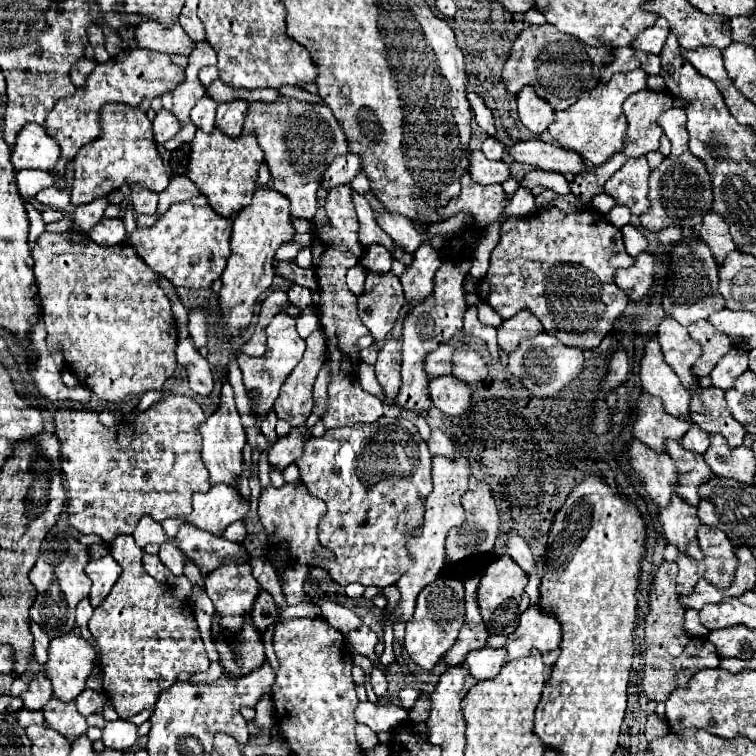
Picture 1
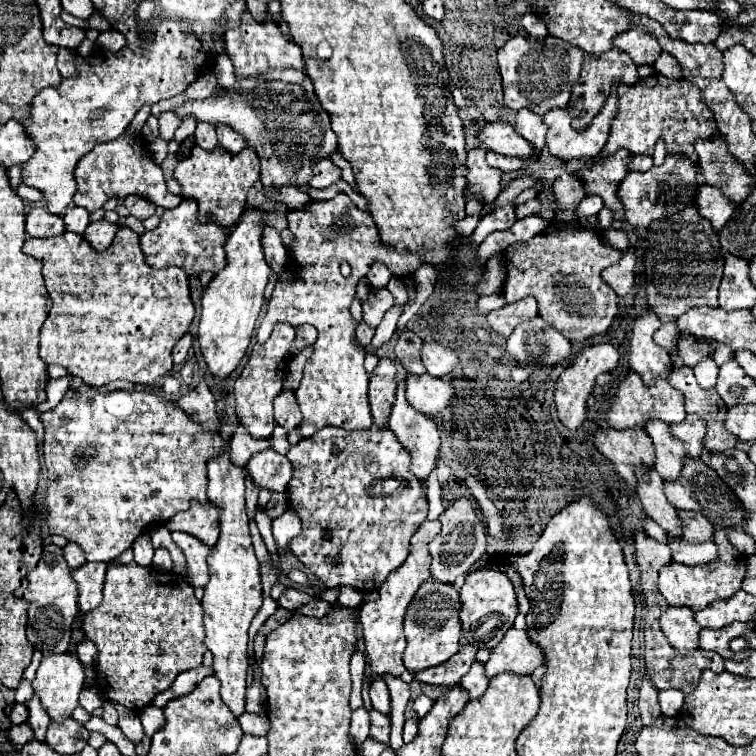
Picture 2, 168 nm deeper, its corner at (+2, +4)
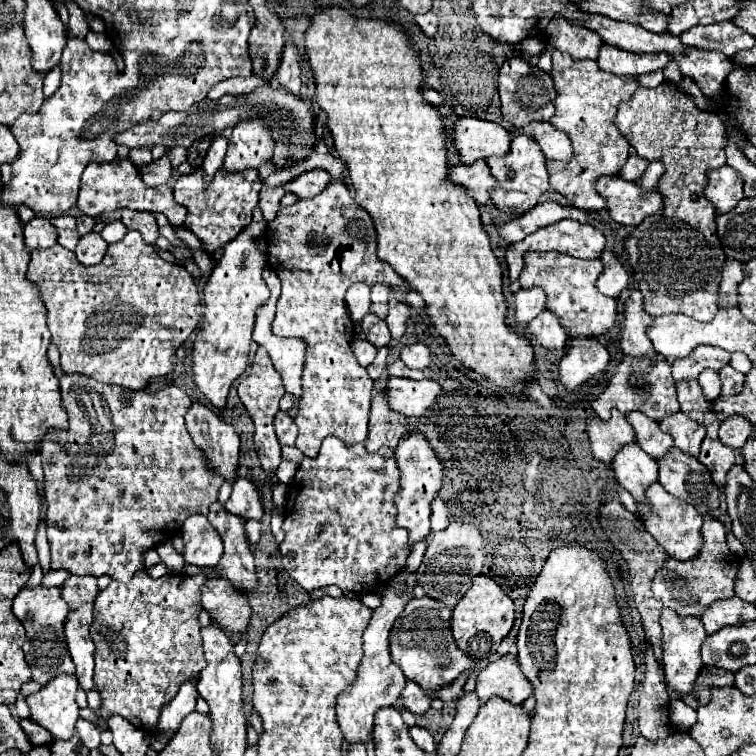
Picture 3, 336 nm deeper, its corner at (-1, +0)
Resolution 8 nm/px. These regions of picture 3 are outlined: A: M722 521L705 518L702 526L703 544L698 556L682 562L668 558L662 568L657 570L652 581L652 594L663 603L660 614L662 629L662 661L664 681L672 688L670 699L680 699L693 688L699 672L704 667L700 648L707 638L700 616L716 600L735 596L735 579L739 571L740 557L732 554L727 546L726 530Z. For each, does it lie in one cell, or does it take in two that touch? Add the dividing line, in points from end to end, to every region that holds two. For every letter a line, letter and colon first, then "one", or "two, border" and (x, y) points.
A: two, border (664, 607), (672, 608), (679, 615), (699, 617)

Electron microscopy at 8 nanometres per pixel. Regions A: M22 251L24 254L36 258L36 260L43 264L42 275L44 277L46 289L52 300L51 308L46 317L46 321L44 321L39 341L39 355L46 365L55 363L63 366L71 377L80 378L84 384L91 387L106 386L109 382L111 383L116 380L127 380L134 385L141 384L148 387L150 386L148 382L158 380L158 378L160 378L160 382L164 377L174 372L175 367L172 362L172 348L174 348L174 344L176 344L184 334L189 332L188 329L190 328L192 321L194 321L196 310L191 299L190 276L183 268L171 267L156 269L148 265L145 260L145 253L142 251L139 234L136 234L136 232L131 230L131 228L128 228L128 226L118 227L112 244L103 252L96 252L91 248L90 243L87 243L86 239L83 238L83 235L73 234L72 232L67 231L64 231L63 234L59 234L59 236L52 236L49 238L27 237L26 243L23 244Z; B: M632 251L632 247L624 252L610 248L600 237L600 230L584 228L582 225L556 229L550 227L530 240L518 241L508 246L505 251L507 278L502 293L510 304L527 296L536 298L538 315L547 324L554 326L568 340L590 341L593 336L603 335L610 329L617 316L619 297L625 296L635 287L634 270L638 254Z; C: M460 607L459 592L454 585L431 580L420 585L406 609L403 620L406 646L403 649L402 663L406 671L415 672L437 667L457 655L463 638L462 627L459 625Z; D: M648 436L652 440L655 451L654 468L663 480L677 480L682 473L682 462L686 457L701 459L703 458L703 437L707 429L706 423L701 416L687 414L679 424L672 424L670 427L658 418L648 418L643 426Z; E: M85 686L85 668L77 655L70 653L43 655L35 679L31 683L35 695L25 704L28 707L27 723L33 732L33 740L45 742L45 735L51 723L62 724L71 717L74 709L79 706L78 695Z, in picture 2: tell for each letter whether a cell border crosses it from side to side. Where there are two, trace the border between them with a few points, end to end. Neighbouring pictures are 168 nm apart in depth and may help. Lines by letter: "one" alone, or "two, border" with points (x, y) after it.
A: one
B: two, border (621, 252), (619, 260), (608, 265), (600, 273), (601, 279), (618, 297)
C: one
D: two, border (669, 427), (668, 430), (682, 443), (687, 456)
E: two, border (35, 694), (41, 708), (51, 722)

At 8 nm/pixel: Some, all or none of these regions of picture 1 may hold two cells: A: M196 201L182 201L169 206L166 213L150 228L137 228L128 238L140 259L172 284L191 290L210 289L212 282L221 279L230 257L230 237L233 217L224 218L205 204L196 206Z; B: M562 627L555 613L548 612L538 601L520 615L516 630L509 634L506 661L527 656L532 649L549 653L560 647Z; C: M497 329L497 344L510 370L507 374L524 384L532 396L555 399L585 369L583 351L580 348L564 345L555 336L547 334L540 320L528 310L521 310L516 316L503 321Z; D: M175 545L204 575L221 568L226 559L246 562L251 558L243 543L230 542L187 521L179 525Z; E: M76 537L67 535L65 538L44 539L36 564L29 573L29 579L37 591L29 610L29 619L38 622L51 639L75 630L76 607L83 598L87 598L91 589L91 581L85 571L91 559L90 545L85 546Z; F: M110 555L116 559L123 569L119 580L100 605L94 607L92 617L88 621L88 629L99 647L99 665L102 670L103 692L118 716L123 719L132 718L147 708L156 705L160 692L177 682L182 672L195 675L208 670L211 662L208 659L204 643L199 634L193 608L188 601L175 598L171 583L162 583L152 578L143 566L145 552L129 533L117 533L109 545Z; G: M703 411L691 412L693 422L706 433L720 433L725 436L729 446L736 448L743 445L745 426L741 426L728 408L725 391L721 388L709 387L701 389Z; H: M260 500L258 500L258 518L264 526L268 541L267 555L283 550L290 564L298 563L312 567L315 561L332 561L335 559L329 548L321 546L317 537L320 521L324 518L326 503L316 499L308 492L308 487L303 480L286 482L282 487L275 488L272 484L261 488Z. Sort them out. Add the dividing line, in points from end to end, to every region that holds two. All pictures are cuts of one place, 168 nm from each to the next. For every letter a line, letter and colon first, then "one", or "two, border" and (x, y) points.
A: one
B: one
C: two, border (543, 331), (533, 338), (525, 339), (505, 358)
D: one
E: one
F: one
G: one
H: one

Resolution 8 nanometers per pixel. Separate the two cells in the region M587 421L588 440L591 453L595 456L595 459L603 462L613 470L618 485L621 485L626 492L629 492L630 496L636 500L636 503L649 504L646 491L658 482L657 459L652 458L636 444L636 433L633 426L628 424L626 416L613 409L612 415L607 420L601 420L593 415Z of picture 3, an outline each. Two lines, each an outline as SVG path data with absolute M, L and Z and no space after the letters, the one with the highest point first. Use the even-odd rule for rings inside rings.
M613 409L607 420L601 420L596 415L589 417L588 440L591 453L595 459L611 467L617 452L629 443L636 442L633 426L628 424L626 416Z
M636 442L623 446L613 458L611 467L621 485L636 503L649 504L646 491L658 482L657 459L642 450Z

